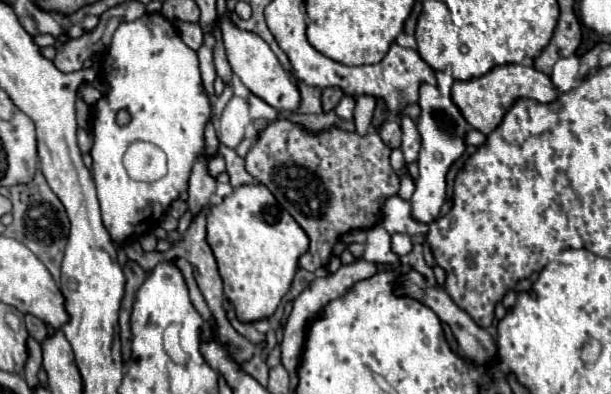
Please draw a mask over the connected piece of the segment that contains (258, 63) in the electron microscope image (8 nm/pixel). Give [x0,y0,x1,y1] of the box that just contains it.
[221,17,301,111]

